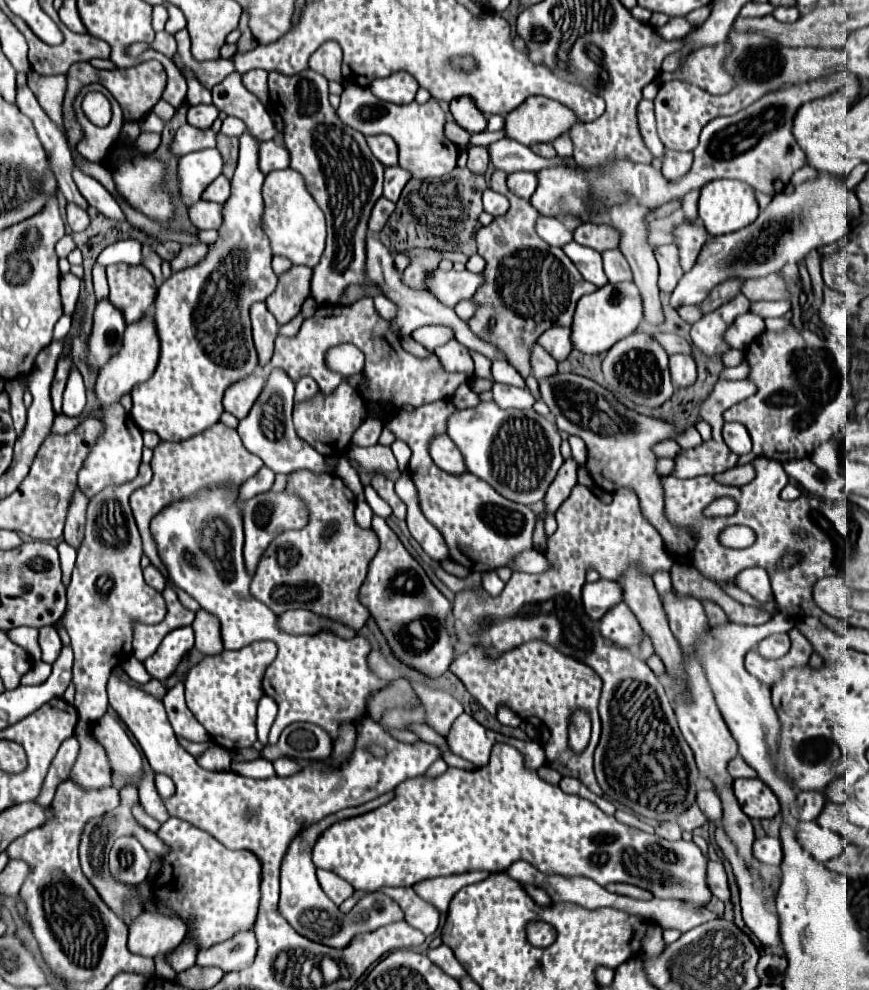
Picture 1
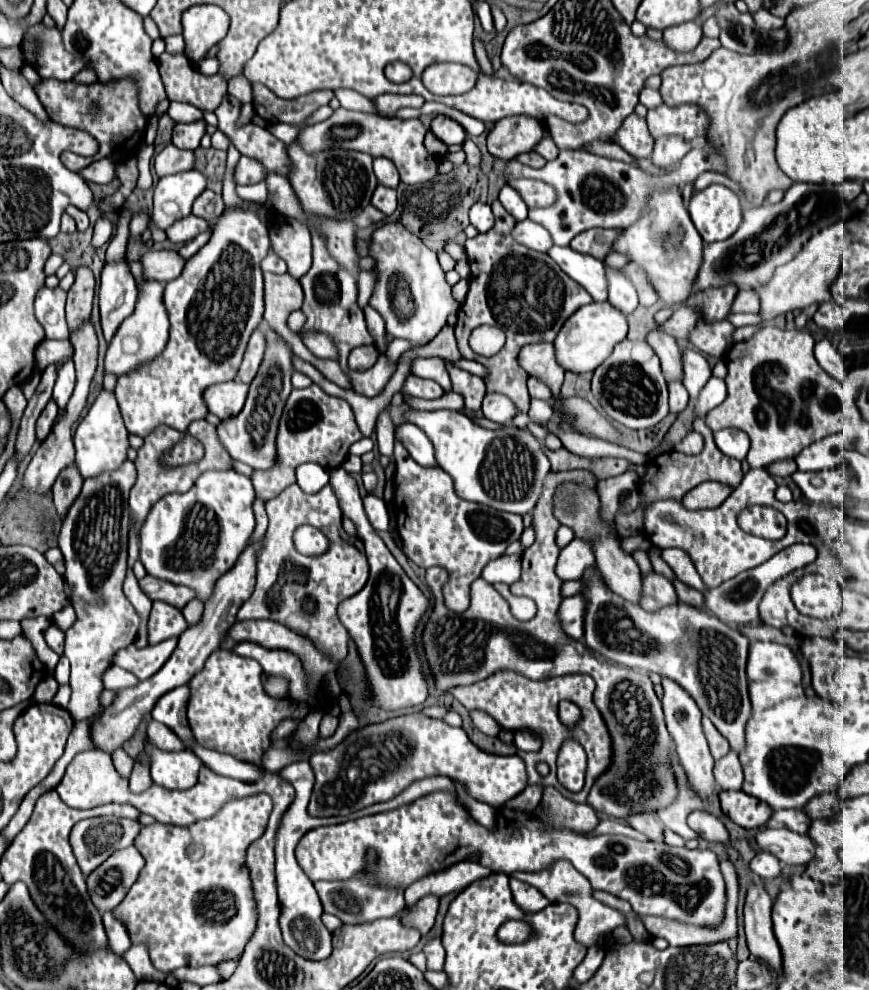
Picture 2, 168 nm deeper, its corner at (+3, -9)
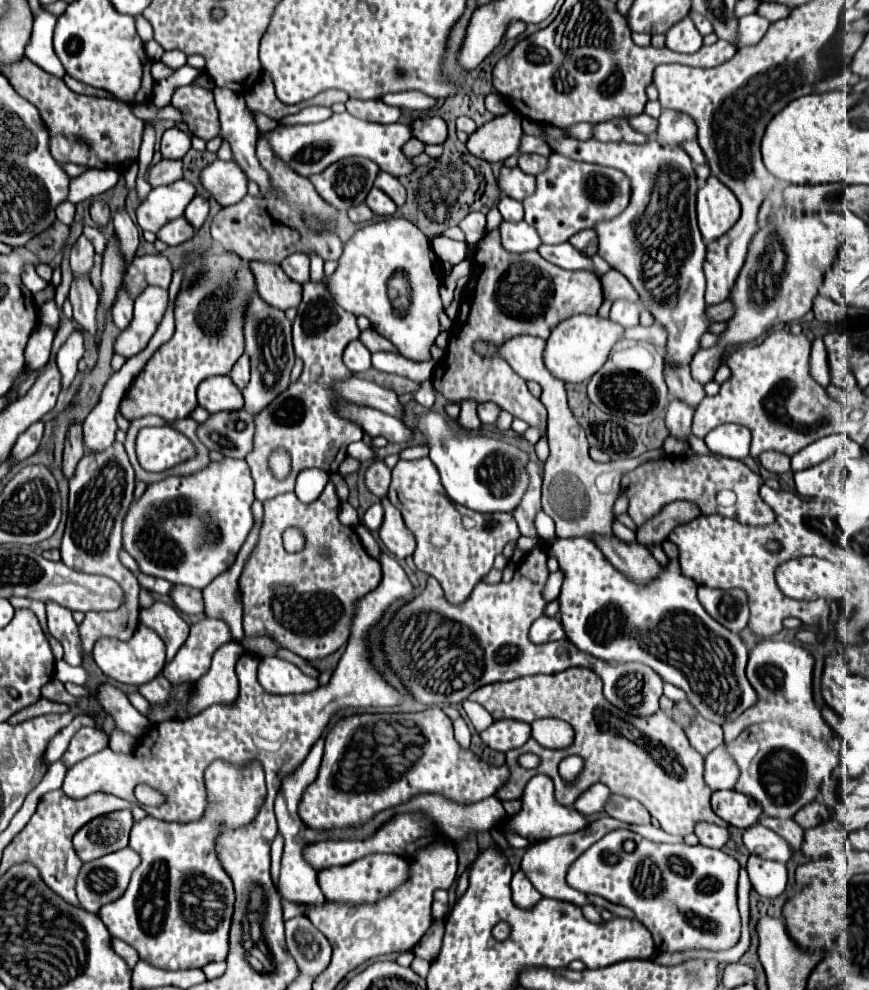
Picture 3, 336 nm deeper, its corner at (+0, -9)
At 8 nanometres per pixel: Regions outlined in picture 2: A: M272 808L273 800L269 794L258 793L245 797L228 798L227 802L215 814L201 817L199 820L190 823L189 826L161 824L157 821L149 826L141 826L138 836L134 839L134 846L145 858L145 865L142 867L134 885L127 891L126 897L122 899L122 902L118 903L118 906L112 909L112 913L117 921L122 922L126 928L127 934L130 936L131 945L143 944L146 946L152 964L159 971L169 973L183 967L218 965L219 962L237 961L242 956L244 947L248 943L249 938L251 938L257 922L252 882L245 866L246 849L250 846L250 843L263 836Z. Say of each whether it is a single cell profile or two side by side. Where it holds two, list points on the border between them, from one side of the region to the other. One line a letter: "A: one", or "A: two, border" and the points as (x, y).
A: one

